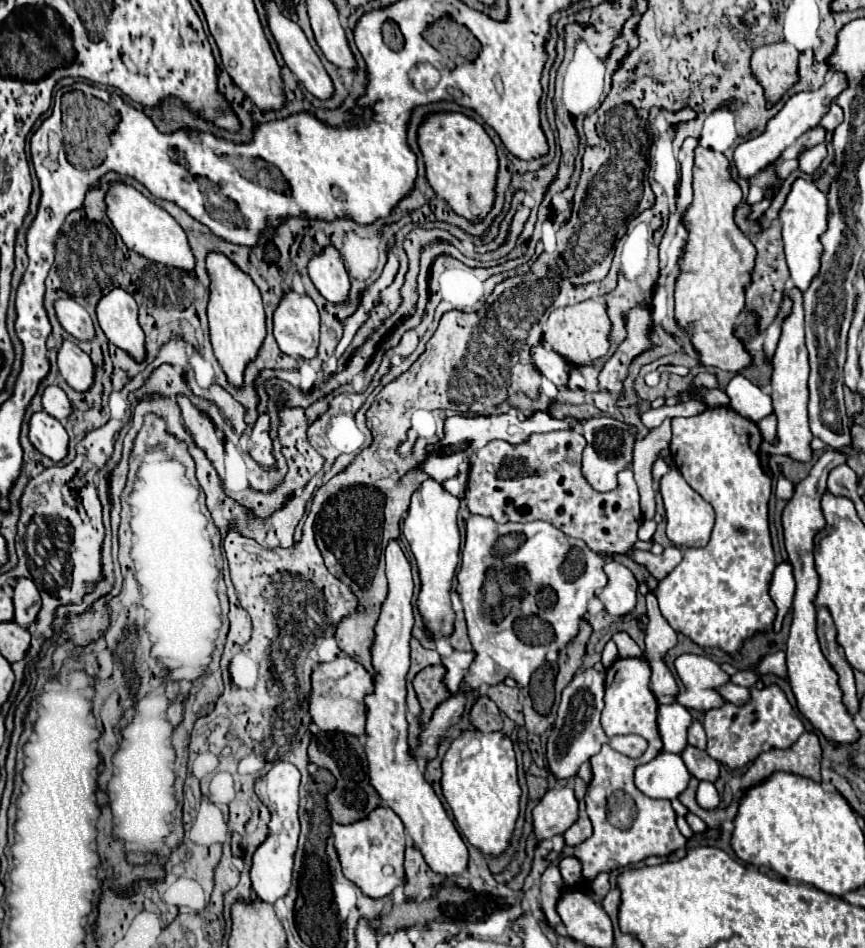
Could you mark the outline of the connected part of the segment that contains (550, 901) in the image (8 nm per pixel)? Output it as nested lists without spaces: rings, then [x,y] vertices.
[[[551,863],[541,875],[541,907],[543,907],[543,913],[549,919],[549,923],[553,923],[557,927],[561,925],[559,915],[555,913],[555,903],[559,899],[559,893],[561,893],[559,869],[555,863]]]

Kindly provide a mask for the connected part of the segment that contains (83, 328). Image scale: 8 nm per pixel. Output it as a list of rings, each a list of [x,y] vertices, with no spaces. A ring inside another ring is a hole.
[[[57,299],[55,301],[55,313],[61,323],[61,327],[71,333],[79,341],[87,341],[93,337],[93,321],[89,313],[75,303],[73,299]]]

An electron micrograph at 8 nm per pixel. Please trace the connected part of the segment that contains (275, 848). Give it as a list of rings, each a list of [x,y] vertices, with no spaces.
[[[277,761],[263,777],[255,779],[255,795],[263,799],[267,809],[271,811],[271,823],[267,825],[269,833],[265,841],[255,849],[255,855],[251,859],[251,885],[259,899],[267,903],[275,903],[275,899],[283,897],[291,883],[291,869],[293,869],[293,853],[297,847],[299,837],[299,817],[297,817],[297,791],[299,791],[299,771],[291,763]]]

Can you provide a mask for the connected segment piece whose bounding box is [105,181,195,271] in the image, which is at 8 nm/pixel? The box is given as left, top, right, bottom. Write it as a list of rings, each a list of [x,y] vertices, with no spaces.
[[[123,181],[109,183],[105,203],[107,203],[107,215],[113,223],[113,227],[117,229],[117,233],[121,235],[123,243],[129,249],[137,251],[139,255],[143,255],[155,263],[163,263],[163,265],[171,265],[171,267],[179,267],[179,269],[189,269],[189,271],[193,269],[195,259],[189,249],[187,237],[185,237],[183,229],[179,227],[179,223],[165,209],[161,209],[159,205],[149,201],[143,193],[139,193],[135,187],[131,187]]]

